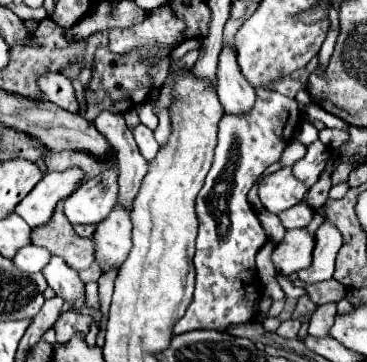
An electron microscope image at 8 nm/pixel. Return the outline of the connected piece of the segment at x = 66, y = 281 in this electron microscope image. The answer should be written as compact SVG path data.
M53 256L51 262L43 270L43 276L47 278L49 288L53 288L53 292L59 298L63 298L65 302L71 302L71 310L75 310L77 314L91 316L91 322L97 324L97 328L101 330L103 312L101 312L101 308L87 306L85 284L81 282L81 278L79 278L79 274L75 270L71 270L61 258Z

